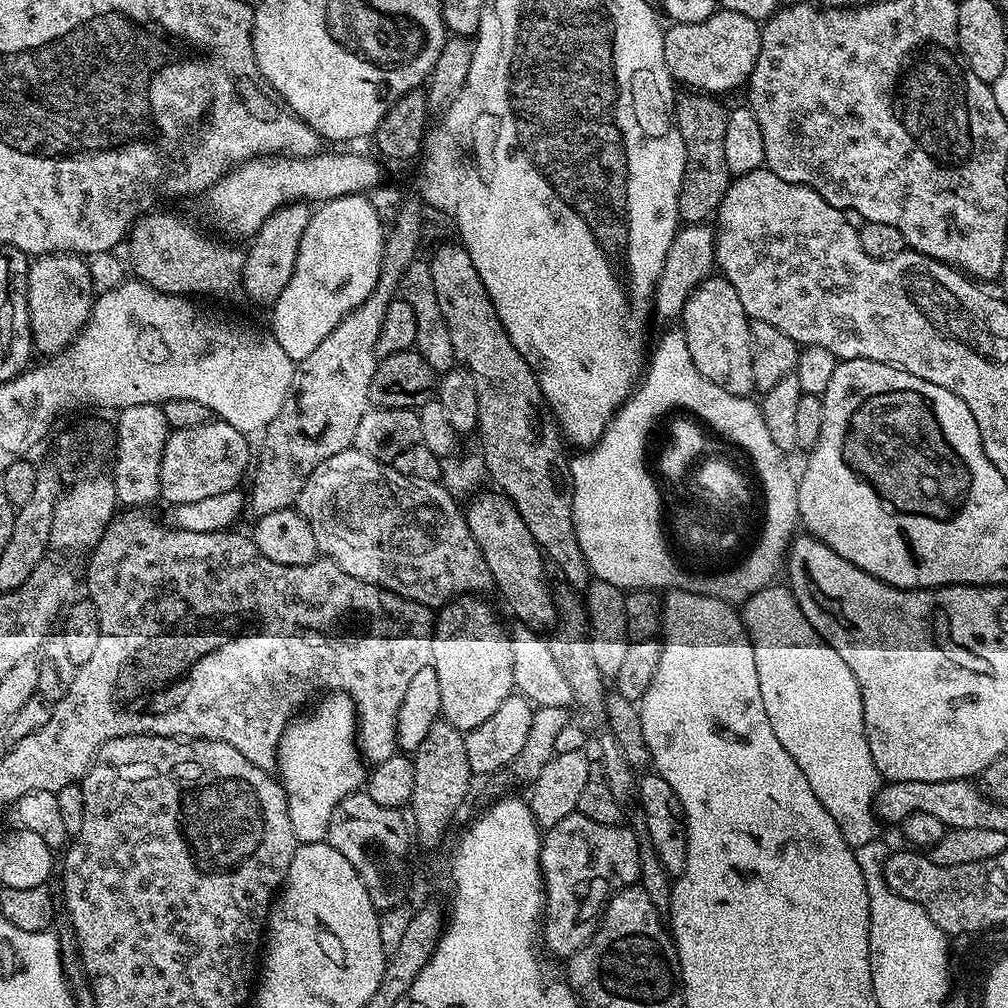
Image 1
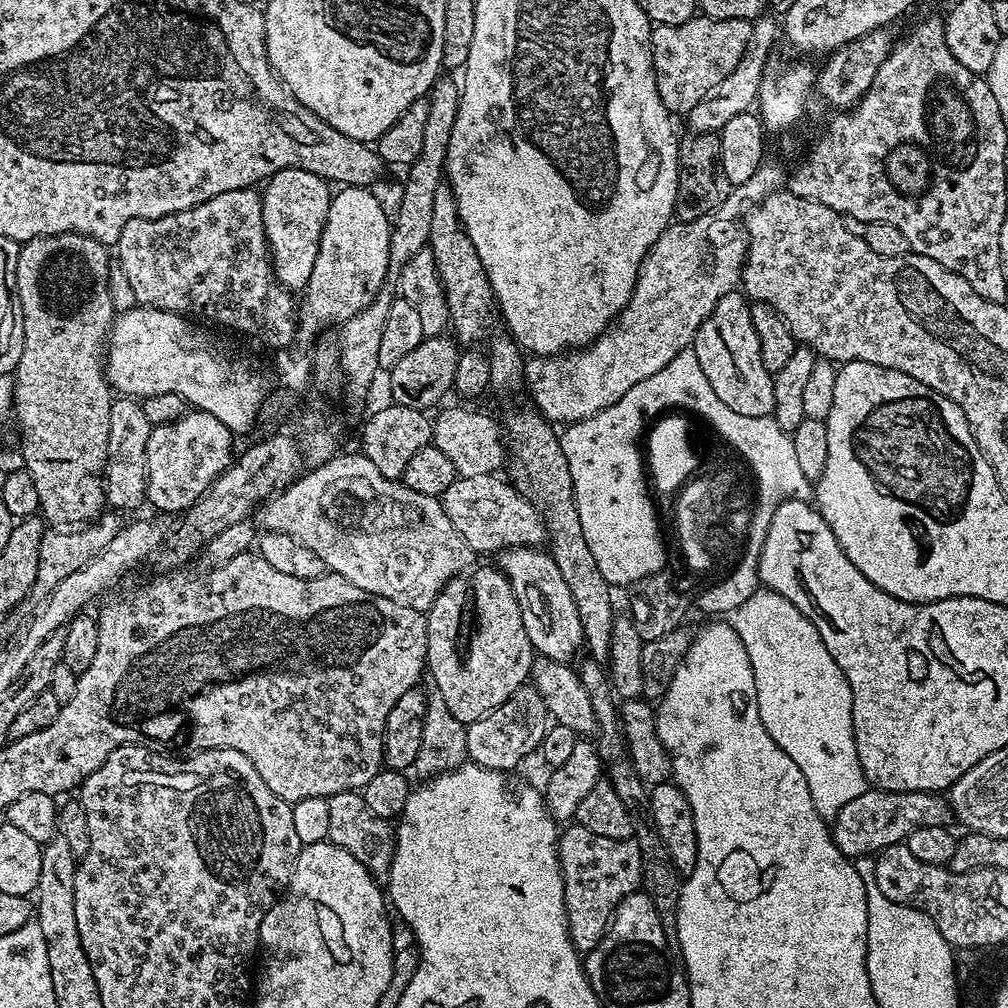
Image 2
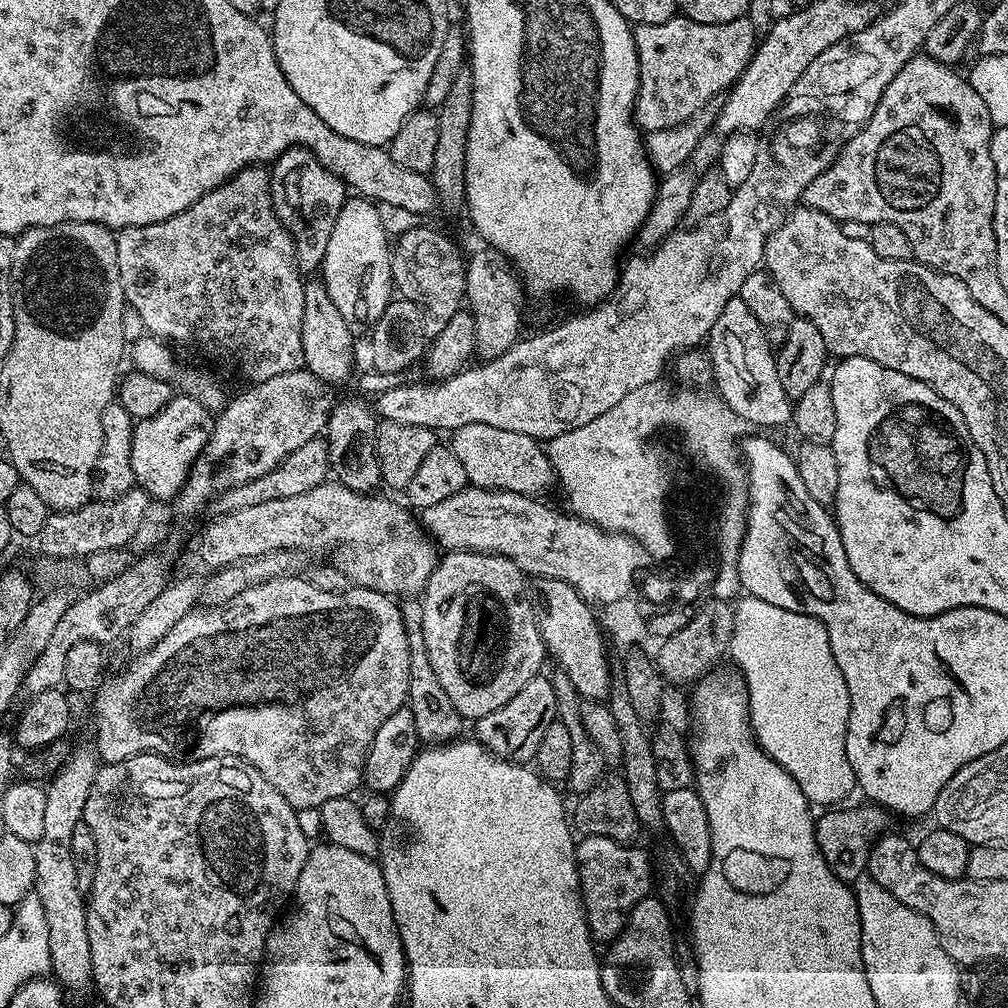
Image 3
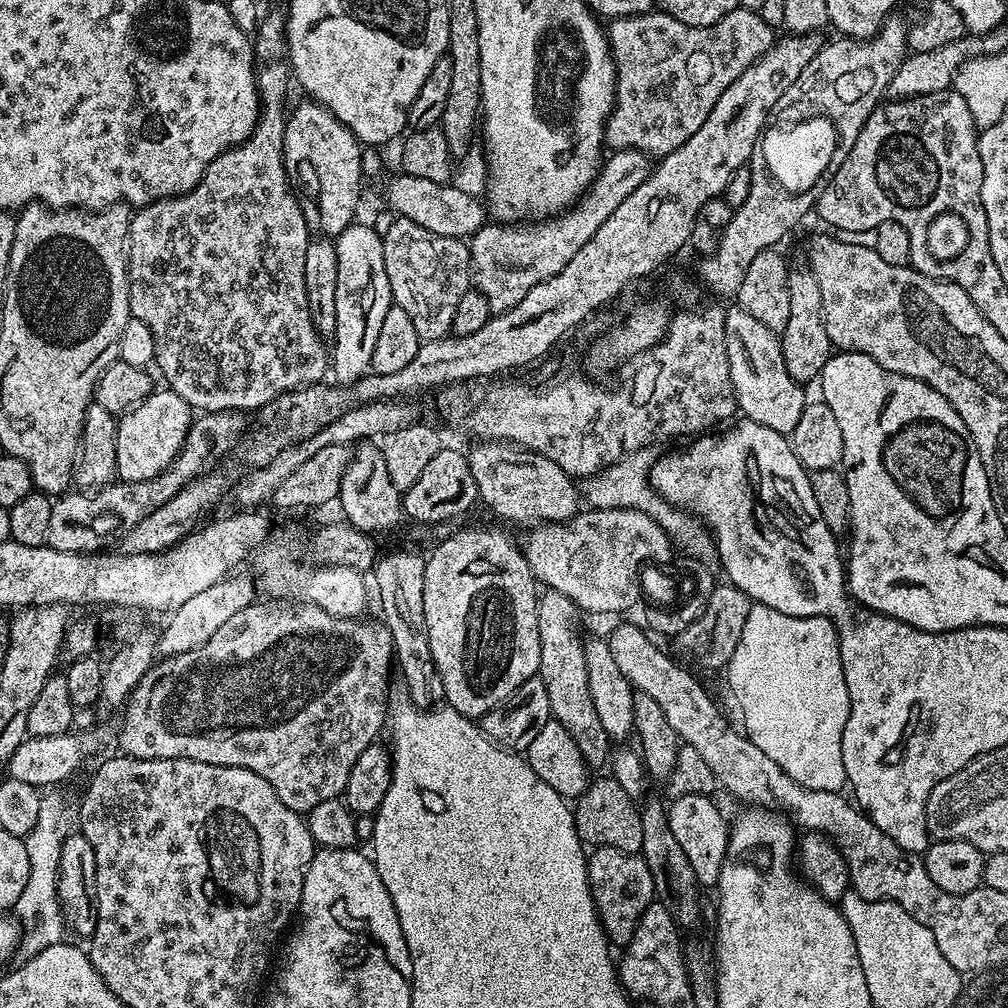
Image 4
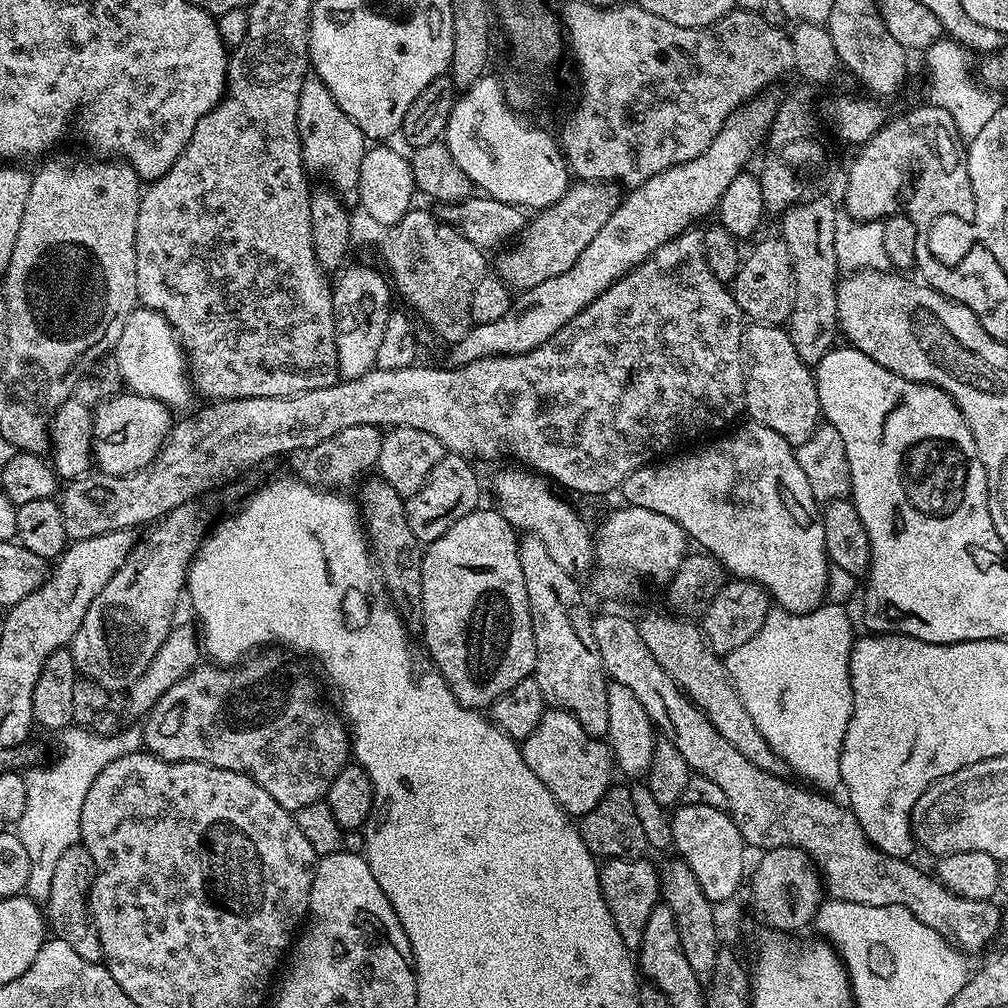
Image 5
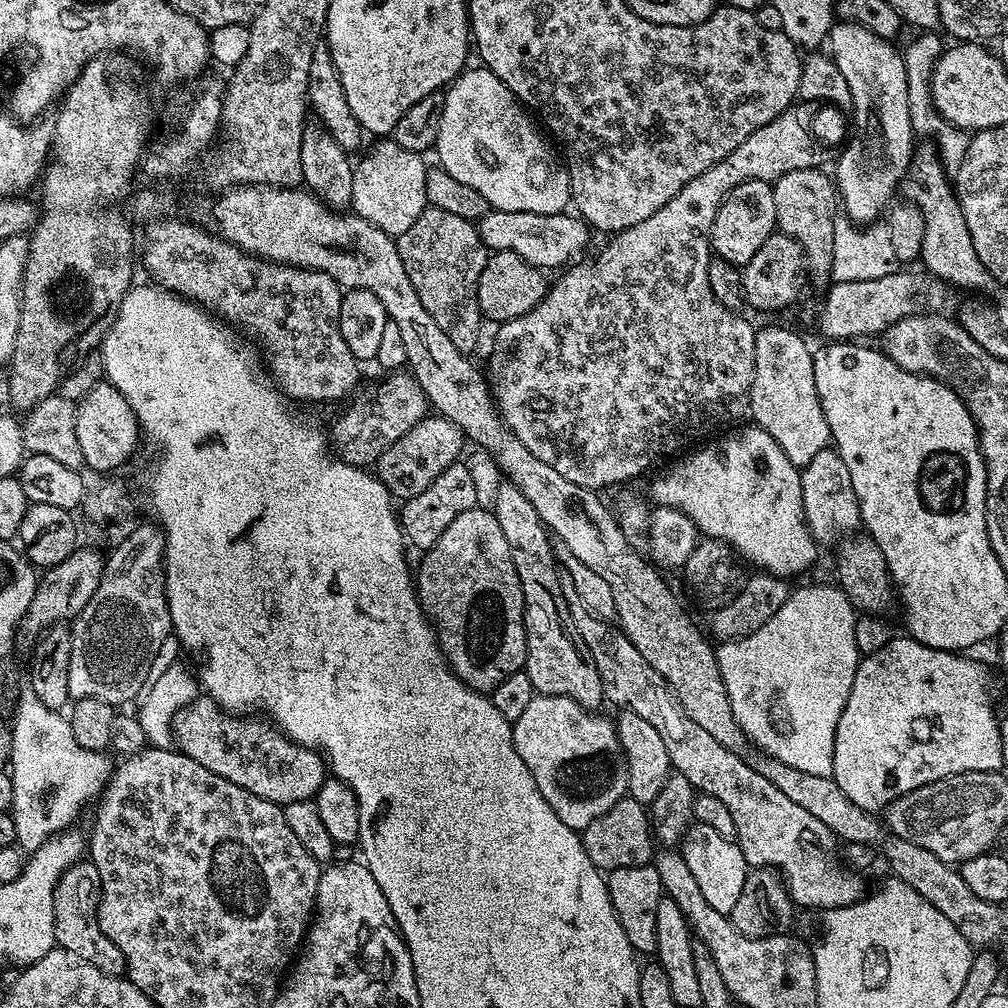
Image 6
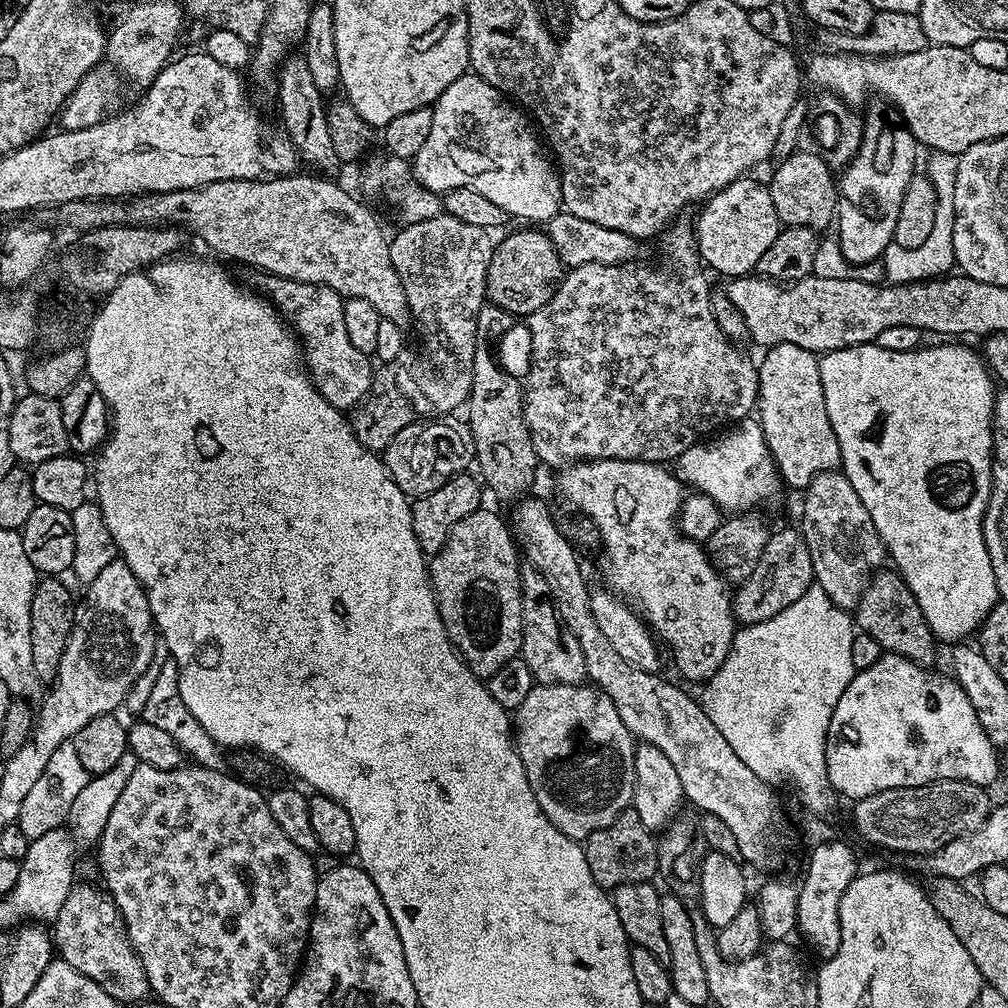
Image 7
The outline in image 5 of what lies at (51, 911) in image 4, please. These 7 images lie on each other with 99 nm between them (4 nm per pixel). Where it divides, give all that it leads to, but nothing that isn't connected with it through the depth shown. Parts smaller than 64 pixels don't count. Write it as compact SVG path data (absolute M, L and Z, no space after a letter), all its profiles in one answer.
M139 723L108 737L92 734L82 726L65 728L59 737L64 753L53 764L36 768L24 776L26 786L26 808L18 823L18 835L30 856L30 874L26 889L29 899L46 902L50 898L50 881L62 854L70 846L80 843L80 823L82 822L82 802L94 786L94 778L102 770L126 754L139 752L144 743L144 729Z

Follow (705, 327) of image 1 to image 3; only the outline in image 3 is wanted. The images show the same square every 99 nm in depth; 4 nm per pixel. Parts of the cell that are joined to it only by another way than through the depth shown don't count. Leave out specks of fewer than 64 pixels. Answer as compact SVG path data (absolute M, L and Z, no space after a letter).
M740 295L735 296L735 298L730 302L726 302L726 307L723 308L722 314L718 314L718 322L714 322L714 326L710 330L710 334L706 341L706 351L710 358L710 362L712 363L712 380L714 381L714 385L716 384L717 388L715 391L718 393L719 398L723 400L724 404L726 406L730 406L730 410L734 410L734 414L738 414L742 417L749 426L756 427L757 424L757 426L760 427L757 429L760 430L768 430L764 428L780 428L784 423L787 425L789 421L791 421L794 402L790 397L788 397L786 390L782 390L782 381L778 378L778 366L776 365L774 345L768 341L766 334L762 330L762 326L758 326L758 318L754 318L754 314L750 314L750 306L746 306L746 302L742 302Z

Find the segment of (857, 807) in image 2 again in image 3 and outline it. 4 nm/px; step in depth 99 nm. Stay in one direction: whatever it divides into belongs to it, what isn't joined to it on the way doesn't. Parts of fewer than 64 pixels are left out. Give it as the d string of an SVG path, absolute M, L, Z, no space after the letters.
M864 802L861 808L844 808L848 806L836 806L831 810L824 812L815 817L816 821L816 841L818 842L818 850L822 850L822 858L826 858L826 866L830 866L830 870L845 882L854 882L859 876L865 875L868 867L868 854L872 850L872 845L889 831L888 819L889 813L885 809L871 803Z

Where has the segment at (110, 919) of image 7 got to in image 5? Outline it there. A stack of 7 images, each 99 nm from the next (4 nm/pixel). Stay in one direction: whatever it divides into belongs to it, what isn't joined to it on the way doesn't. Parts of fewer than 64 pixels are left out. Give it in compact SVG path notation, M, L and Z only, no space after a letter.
M81 843L70 846L70 850L66 850L66 854L62 854L62 858L54 870L54 879L50 881L50 898L46 901L46 924L55 939L66 942L66 946L71 946L81 958L99 964L103 961L104 955L98 938L98 930L92 923L91 912L88 911L88 892L92 889L94 877L96 877L96 867L94 858L90 858L90 850L86 850Z

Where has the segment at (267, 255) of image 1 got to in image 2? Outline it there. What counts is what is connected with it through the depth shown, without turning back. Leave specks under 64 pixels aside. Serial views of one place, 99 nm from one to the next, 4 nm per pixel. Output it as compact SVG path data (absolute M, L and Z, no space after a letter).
M301 168L278 170L263 185L260 197L262 222L268 239L268 252L272 256L272 272L276 275L276 283L283 288L302 290L310 282L333 195L329 181Z

